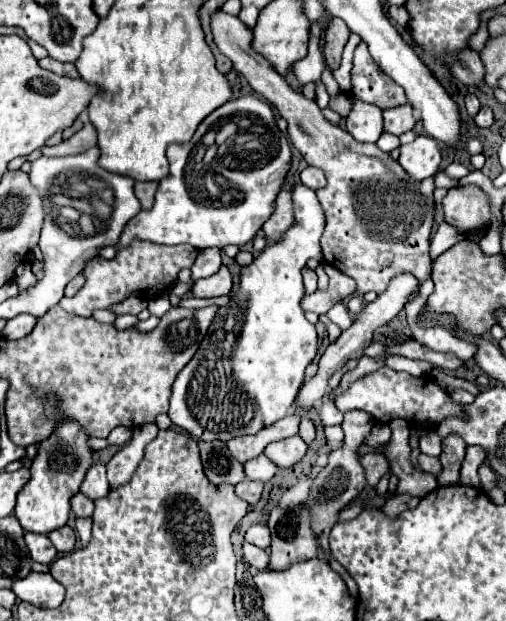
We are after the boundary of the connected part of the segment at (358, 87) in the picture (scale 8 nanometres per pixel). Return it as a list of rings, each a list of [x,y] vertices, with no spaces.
[[[360,45],[354,51],[352,93],[360,101],[372,103],[380,109],[390,109],[406,103],[404,89],[398,83],[394,83],[388,75],[384,75],[380,67],[376,67],[366,45]]]

